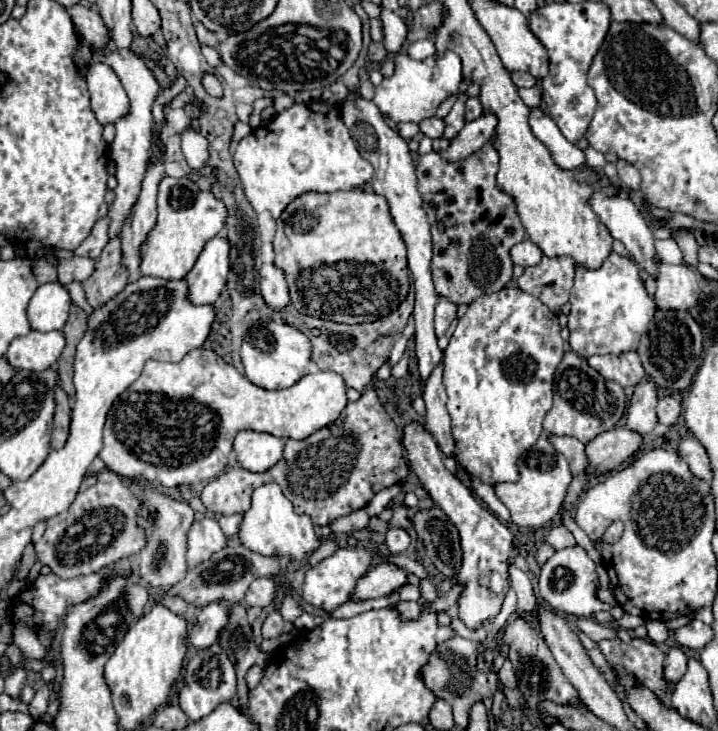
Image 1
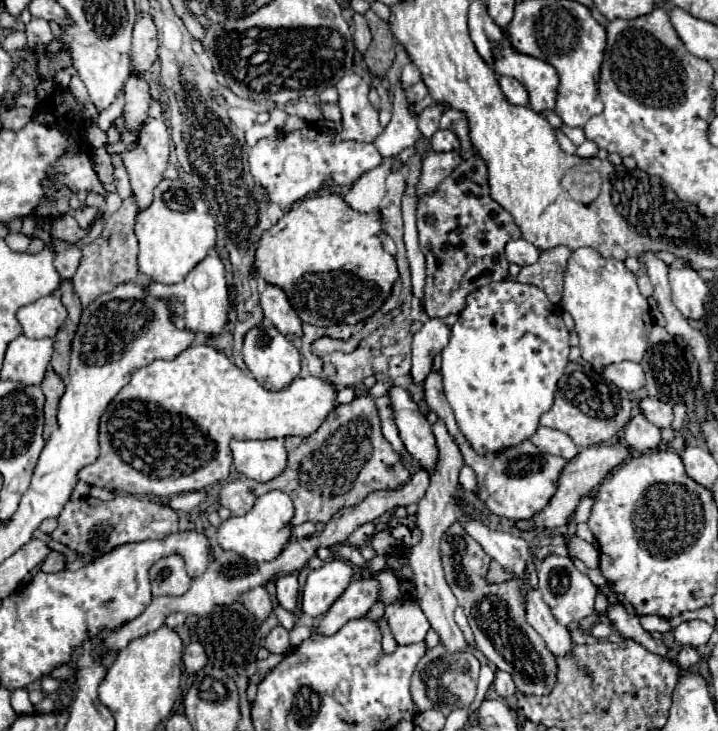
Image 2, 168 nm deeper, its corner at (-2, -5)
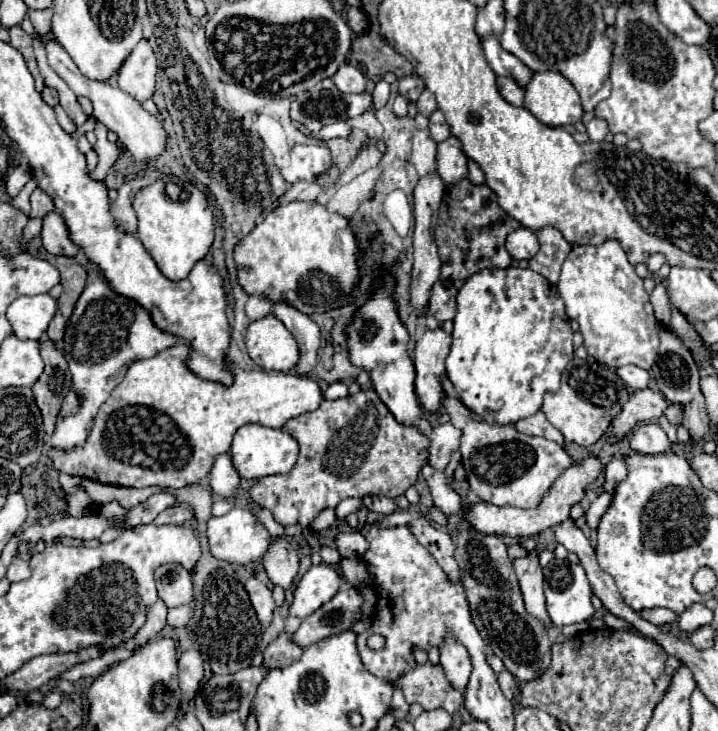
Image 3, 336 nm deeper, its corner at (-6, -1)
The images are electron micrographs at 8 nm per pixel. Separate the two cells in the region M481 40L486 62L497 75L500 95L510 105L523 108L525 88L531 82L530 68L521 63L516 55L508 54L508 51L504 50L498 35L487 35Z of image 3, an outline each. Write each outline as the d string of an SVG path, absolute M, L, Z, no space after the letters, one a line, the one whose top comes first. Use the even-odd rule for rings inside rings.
M498 35L482 37L482 48L489 67L497 76L513 78L523 88L531 82L531 70L517 59L516 55L508 54L501 46L501 38Z
M497 76L497 86L505 102L510 103L514 107L523 108L525 103L525 88L519 86L513 78L505 76Z

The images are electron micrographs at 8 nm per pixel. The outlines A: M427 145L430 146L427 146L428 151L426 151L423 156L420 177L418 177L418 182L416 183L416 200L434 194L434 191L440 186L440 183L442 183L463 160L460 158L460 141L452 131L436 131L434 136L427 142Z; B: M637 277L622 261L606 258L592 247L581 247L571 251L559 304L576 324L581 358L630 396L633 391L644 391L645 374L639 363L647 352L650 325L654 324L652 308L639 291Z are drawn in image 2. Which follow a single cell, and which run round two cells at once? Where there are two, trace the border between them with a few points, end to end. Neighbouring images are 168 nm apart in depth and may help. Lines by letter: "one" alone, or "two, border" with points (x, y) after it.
A: two, border (428, 149), (438, 152), (458, 150)
B: two, border (638, 364), (632, 360), (622, 360), (608, 364), (601, 370)

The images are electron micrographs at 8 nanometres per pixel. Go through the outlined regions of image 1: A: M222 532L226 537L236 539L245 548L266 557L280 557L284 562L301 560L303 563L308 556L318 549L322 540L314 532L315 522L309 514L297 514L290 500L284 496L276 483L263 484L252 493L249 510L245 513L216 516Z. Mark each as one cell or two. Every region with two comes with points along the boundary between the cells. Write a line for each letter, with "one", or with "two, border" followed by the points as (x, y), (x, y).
A: two, border (244, 513), (239, 524), (237, 537)

